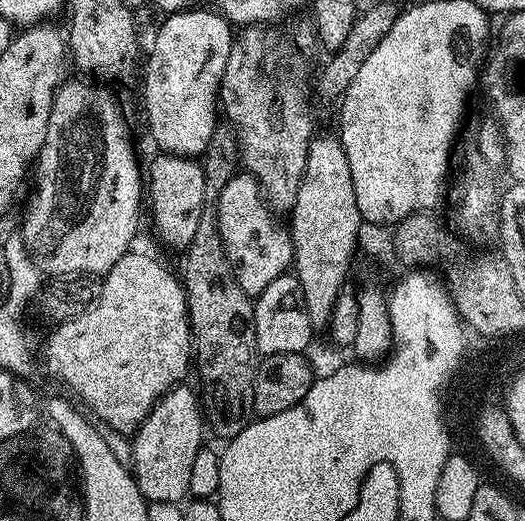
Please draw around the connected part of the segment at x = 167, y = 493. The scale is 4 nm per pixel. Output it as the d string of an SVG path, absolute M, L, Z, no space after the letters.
M189 383L175 384L169 388L164 395L154 404L154 408L144 418L144 422L133 433L134 445L134 480L138 483L140 494L148 502L172 502L178 504L187 499L190 487L188 481L192 475L192 461L196 454L204 447L202 440L202 428L204 429L204 413L200 403L200 396L197 391L189 388Z

